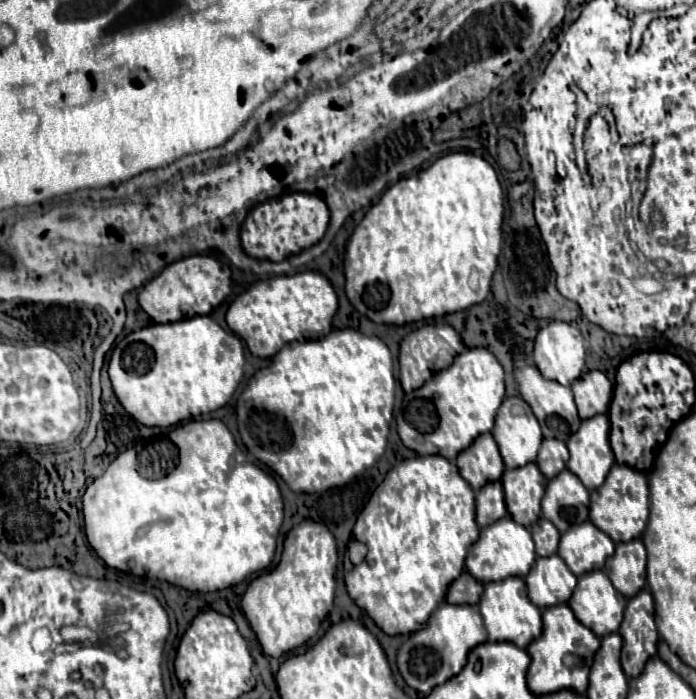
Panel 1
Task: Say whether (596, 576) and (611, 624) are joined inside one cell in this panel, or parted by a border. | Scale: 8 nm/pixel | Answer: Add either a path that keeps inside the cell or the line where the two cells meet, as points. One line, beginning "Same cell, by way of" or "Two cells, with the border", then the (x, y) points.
Same cell, by way of (609, 605), (609, 622)

